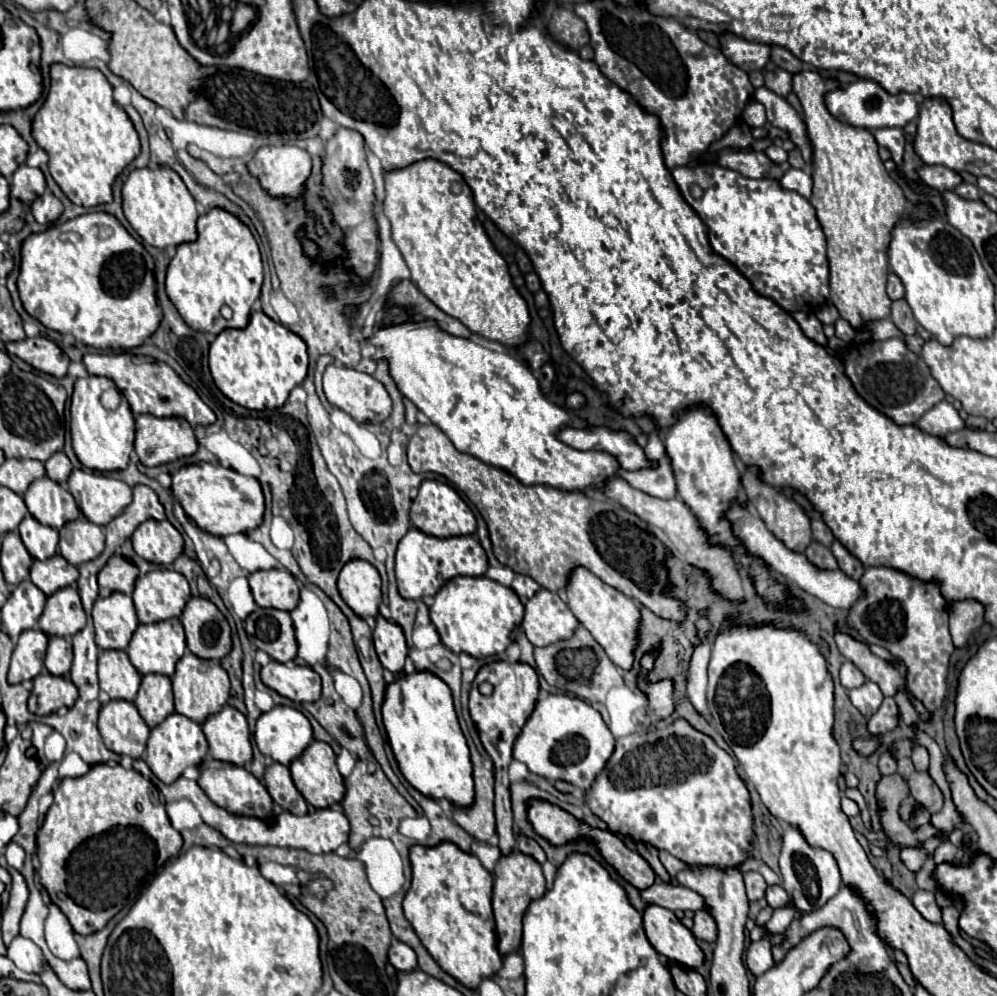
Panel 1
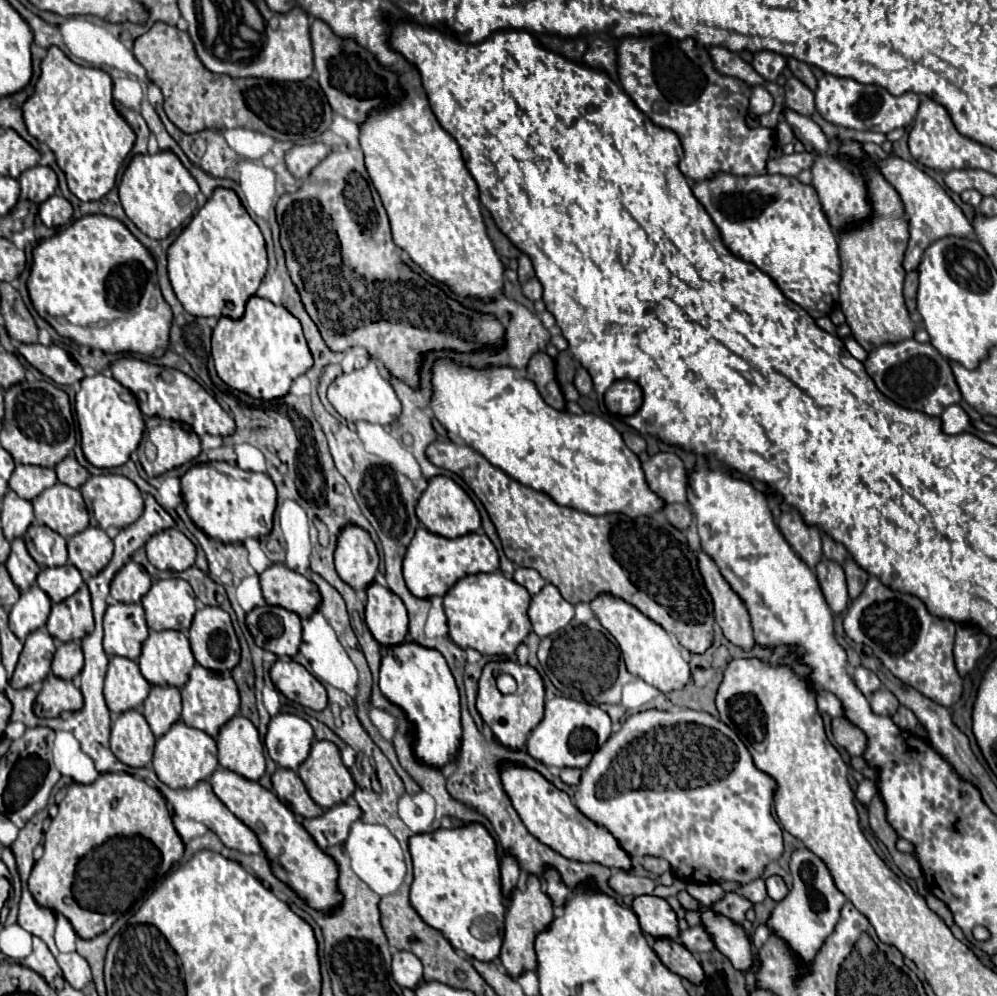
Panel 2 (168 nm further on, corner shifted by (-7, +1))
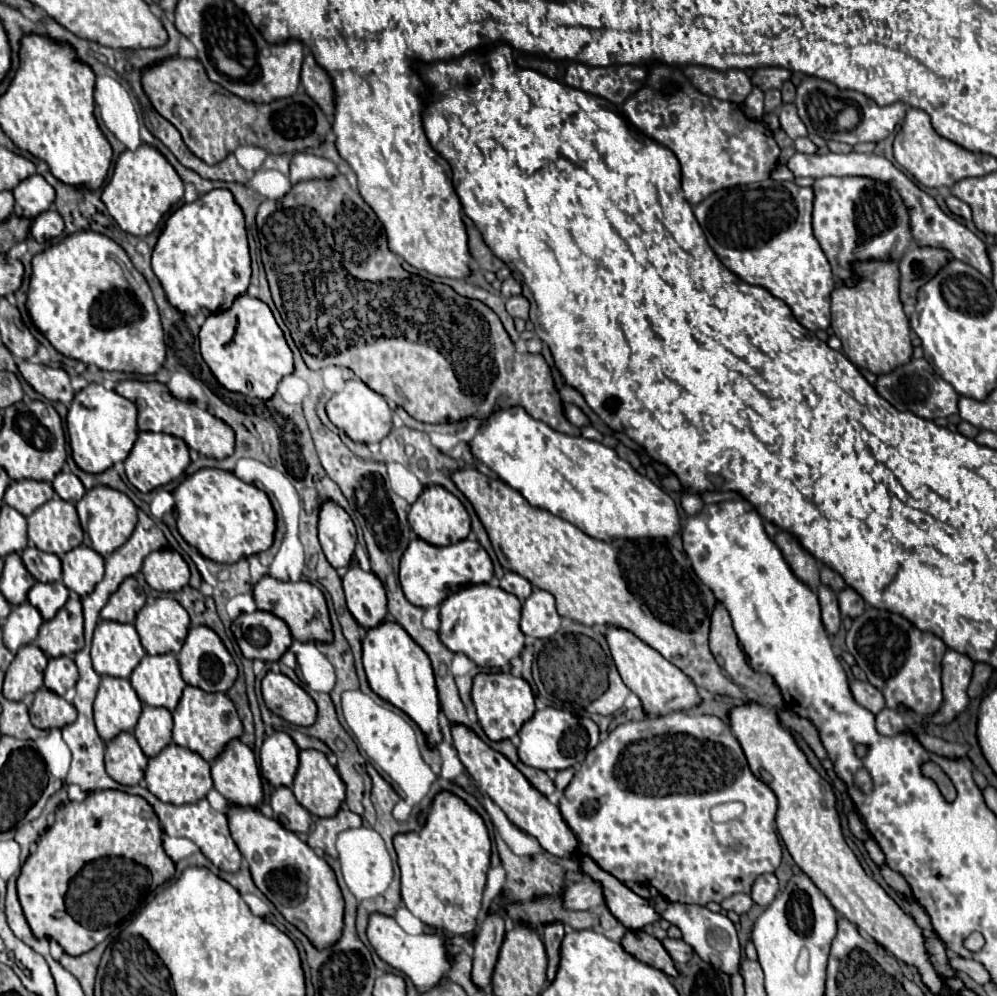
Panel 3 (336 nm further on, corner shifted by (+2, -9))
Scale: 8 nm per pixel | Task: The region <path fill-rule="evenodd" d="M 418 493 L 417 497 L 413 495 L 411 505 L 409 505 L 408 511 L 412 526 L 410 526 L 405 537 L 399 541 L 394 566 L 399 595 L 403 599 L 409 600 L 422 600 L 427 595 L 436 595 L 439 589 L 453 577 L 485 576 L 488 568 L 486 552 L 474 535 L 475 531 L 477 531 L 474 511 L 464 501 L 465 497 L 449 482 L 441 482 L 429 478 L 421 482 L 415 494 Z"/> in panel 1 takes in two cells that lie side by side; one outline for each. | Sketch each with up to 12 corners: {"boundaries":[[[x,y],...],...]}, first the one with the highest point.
{"boundaries":[[[447,481],[421,482],[412,526],[432,537],[474,535],[477,521]],[[410,526],[397,546],[403,599],[436,595],[457,576],[485,576],[475,535]]]}

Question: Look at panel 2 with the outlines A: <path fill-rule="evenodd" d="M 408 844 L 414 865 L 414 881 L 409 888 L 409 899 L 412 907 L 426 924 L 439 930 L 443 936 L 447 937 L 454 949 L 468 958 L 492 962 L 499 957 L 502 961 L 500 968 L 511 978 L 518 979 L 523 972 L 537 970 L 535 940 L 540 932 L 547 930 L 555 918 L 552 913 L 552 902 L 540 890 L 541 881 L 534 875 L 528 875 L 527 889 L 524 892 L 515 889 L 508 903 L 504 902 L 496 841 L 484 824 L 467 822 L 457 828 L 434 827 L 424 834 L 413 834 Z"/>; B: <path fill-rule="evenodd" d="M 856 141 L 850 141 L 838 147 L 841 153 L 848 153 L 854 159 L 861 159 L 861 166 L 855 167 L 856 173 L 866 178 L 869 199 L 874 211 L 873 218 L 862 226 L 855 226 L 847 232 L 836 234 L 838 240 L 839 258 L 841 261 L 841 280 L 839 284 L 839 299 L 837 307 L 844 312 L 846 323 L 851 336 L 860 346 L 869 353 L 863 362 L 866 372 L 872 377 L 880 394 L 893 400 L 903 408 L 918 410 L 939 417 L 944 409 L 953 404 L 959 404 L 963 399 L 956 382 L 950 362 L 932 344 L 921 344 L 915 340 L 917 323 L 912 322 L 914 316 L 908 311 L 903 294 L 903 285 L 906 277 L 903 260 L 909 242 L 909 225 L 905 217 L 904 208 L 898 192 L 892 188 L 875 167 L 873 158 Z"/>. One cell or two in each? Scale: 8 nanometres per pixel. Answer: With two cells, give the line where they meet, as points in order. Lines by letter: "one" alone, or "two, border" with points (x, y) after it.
A: two, border (506, 904), (501, 928), (502, 941), (499, 956)
B: two, border (912, 337), (897, 343), (885, 343), (869, 353)

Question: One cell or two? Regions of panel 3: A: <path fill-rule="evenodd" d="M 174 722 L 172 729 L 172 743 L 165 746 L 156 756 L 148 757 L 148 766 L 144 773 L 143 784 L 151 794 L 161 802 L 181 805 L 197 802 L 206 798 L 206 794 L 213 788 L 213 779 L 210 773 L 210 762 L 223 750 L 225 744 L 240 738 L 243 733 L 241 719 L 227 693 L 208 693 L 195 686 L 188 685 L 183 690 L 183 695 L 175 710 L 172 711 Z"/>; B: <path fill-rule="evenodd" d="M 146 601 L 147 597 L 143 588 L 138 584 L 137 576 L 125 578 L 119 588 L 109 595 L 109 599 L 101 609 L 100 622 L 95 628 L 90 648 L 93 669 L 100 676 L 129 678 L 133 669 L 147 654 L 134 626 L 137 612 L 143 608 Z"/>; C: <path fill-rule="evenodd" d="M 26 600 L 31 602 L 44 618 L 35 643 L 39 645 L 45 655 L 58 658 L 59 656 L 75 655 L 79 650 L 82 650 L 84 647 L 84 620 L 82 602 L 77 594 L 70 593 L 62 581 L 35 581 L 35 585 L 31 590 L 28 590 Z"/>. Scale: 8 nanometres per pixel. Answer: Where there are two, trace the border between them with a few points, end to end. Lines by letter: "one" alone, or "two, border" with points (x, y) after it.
A: two, border (172, 743), (189, 747), (199, 753), (209, 763)
B: two, border (100, 619), (117, 621), (133, 624)
C: two, border (70, 593), (55, 615), (50, 619), (44, 620)

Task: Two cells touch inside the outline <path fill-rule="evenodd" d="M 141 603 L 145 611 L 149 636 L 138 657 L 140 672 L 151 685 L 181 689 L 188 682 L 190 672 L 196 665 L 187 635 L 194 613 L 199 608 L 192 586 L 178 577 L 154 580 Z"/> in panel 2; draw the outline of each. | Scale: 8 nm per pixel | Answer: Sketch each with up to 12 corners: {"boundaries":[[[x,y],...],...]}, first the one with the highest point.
{"boundaries":[[[178,577],[154,580],[141,603],[149,631],[184,635],[199,608]],[[149,631],[137,661],[154,686],[181,689],[196,665],[188,635]]]}

